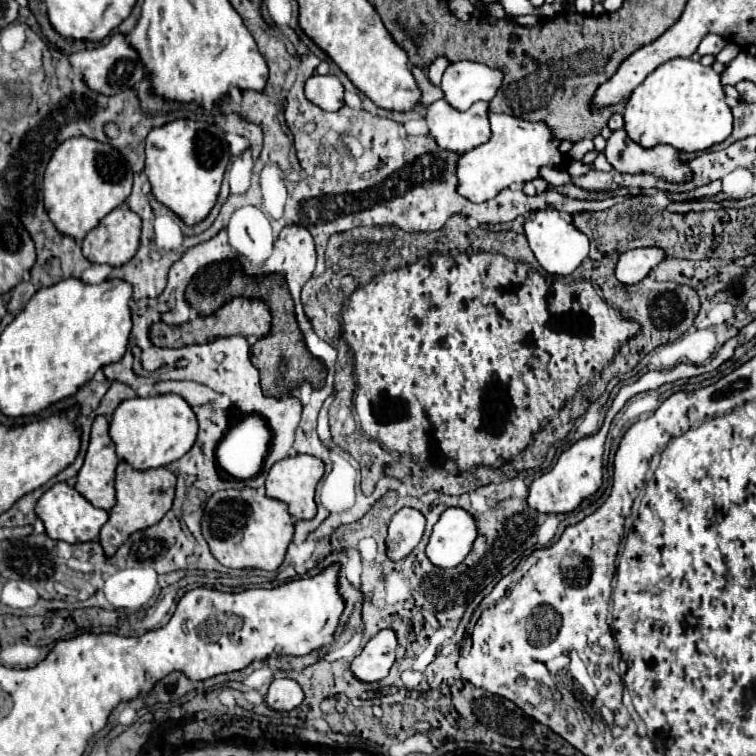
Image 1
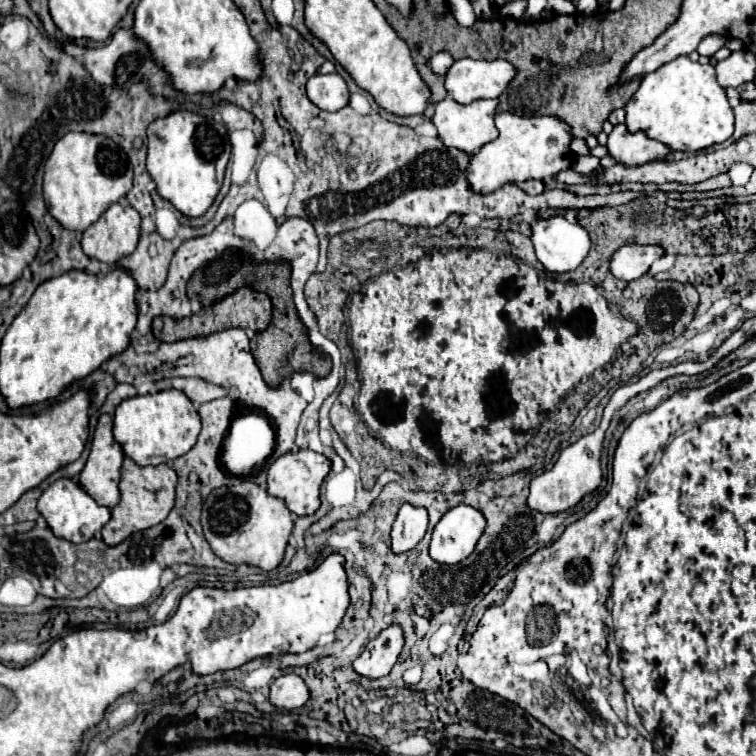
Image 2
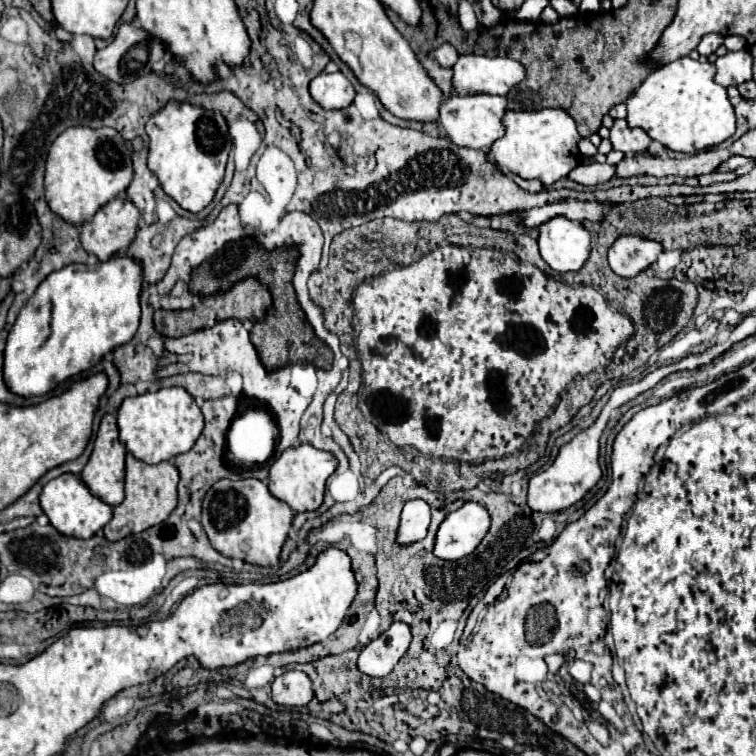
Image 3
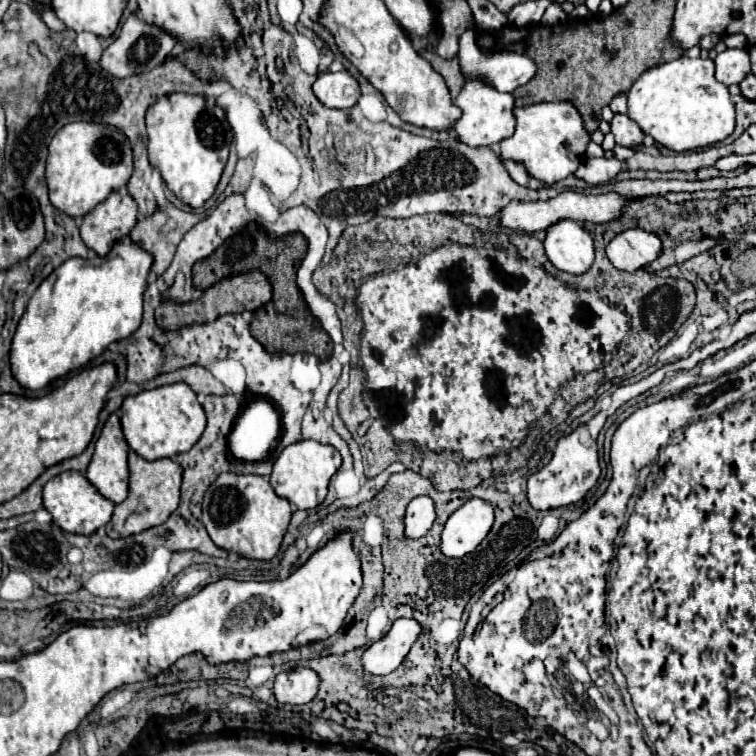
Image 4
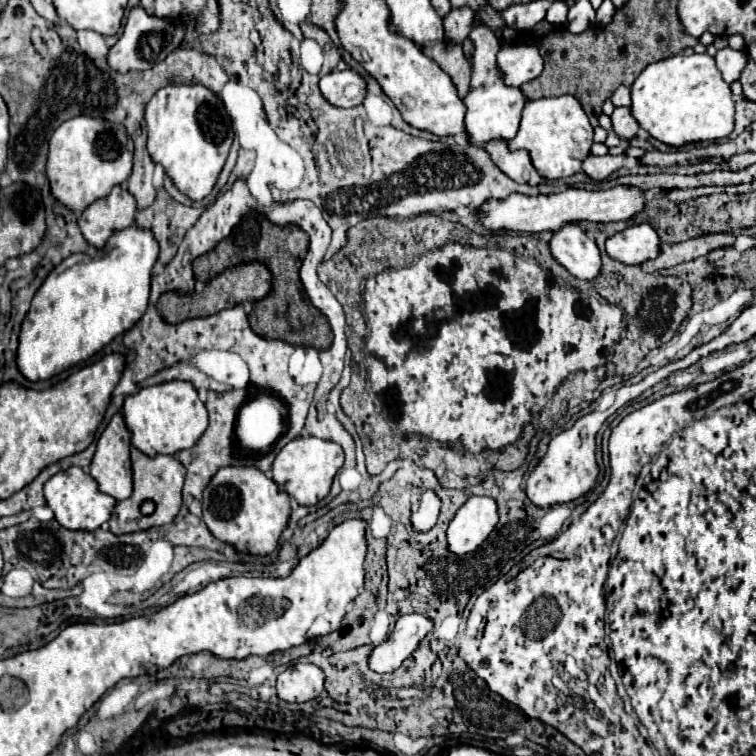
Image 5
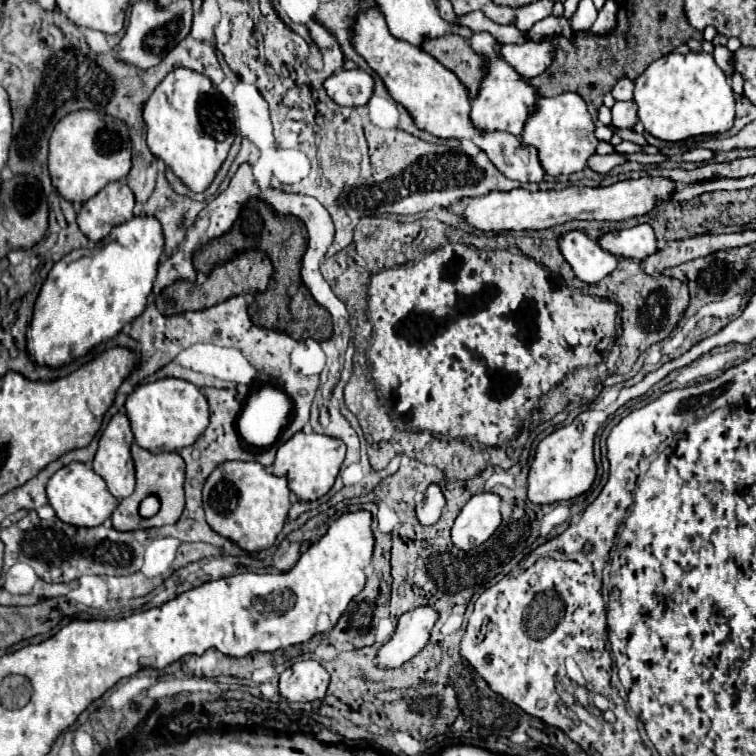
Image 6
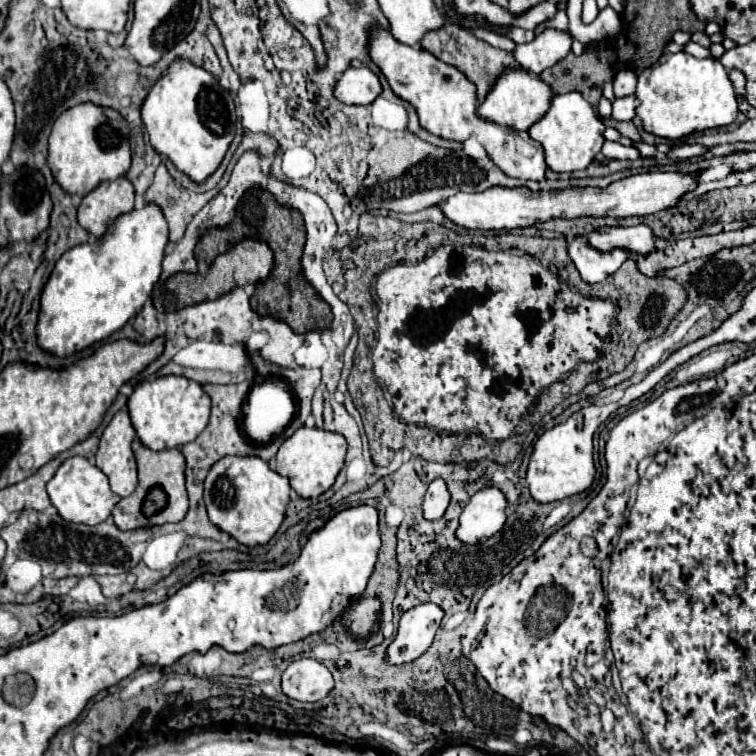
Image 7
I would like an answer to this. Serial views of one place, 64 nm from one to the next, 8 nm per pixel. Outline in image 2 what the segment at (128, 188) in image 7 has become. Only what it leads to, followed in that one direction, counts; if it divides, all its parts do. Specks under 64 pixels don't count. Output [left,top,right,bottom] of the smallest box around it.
[80,202,140,264]

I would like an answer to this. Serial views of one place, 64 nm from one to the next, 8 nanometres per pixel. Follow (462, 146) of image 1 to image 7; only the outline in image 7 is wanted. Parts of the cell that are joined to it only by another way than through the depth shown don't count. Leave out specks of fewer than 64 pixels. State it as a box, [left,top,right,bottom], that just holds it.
[476,70,552,132]

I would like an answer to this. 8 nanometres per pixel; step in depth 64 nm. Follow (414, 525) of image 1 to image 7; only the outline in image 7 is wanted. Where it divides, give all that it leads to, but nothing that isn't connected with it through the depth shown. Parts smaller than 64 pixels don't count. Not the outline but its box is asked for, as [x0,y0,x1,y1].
[422,478,450,520]

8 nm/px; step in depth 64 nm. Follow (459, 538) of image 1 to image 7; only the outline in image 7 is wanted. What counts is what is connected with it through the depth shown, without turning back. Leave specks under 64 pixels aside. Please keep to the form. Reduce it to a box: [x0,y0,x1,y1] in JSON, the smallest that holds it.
[456,486,506,544]

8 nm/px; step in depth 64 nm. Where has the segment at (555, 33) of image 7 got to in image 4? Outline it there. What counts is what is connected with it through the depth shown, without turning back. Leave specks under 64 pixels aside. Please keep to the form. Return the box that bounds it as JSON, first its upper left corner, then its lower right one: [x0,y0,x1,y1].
[458,26,536,92]

